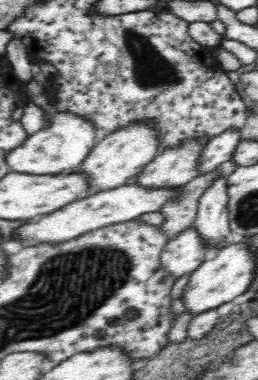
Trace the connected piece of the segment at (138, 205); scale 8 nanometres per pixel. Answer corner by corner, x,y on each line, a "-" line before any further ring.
139,182
123,184
122,186
100,190
83,201
64,206
63,209
56,210
55,213
47,214
36,221
29,222
29,224
20,227
16,234
25,244
48,240
64,242
68,238
76,238
80,234
104,228
106,225
128,222
135,218
141,218
144,214
163,212
163,208
168,205
179,205
186,193
187,186
185,184
178,184
178,186
146,186

